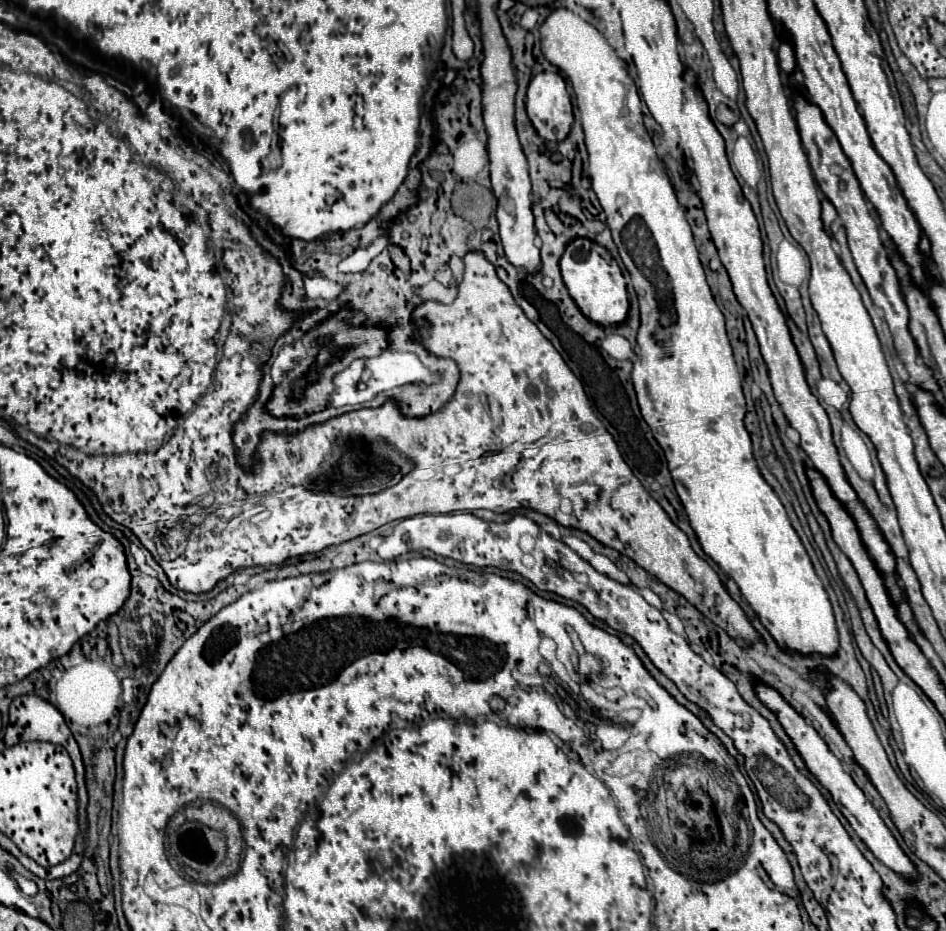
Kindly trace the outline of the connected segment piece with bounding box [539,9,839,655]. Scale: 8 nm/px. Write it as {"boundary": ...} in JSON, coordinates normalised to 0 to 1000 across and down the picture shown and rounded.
{"boundary":[[[582,12],[570,33],[576,63],[604,85],[618,141],[618,156],[623,162],[627,205],[642,231],[642,242],[648,250],[648,259],[654,265],[656,278],[675,319],[678,351],[669,374],[672,383],[667,407],[671,414],[678,446],[703,487],[707,506],[714,515],[716,532],[726,549],[730,566],[743,592],[771,620],[775,620],[785,641],[826,697],[847,704],[883,704],[883,695],[887,695],[887,682],[883,682],[883,663],[876,641],[845,575],[832,557],[830,545],[826,542],[819,527],[807,517],[798,499],[794,472],[785,456],[788,429],[783,420],[783,405],[766,358],[766,340],[760,334],[745,302],[730,244],[716,218],[703,179],[699,173],[695,177],[692,156],[680,134],[678,104],[673,93],[665,83],[661,68],[644,50],[637,38],[606,12]]]}

